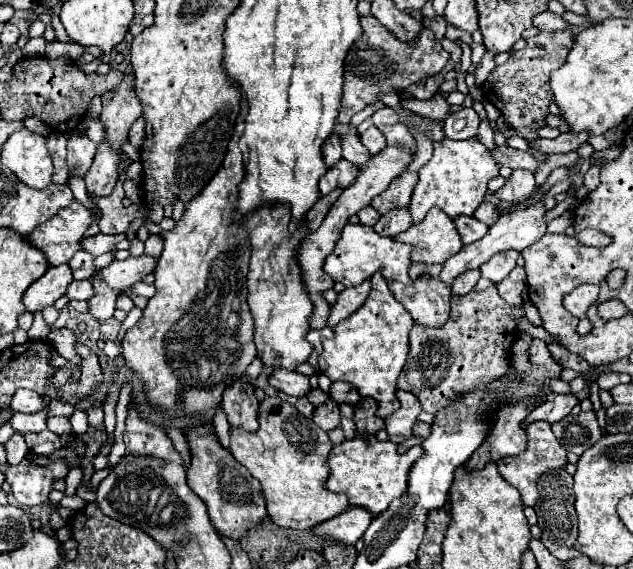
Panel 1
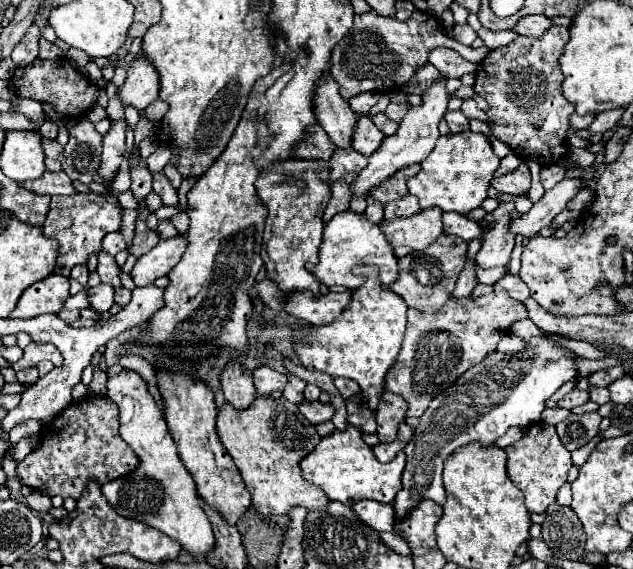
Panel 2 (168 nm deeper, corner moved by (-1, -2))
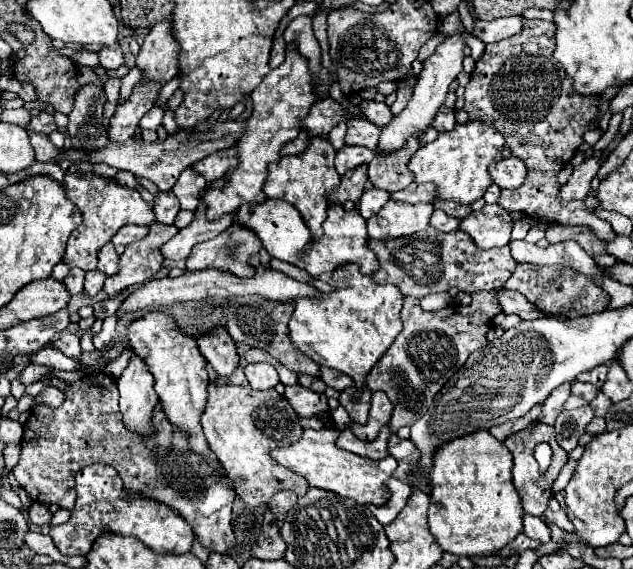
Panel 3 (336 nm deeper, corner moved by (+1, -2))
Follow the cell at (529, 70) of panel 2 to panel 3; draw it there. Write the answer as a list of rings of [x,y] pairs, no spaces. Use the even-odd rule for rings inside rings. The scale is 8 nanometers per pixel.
[[[525,20],[523,30],[515,36],[509,36],[501,42],[487,44],[483,56],[475,62],[475,70],[471,72],[471,80],[465,86],[465,106],[463,110],[469,114],[471,120],[485,120],[505,136],[507,148],[513,150],[513,156],[521,158],[527,166],[527,178],[517,190],[501,190],[499,204],[507,212],[525,212],[527,216],[539,222],[557,222],[569,226],[589,226],[597,234],[597,238],[609,238],[615,234],[611,224],[597,218],[593,212],[585,208],[583,200],[565,202],[559,200],[557,172],[573,158],[573,154],[583,144],[583,134],[599,126],[599,98],[601,94],[579,94],[573,90],[571,78],[565,74],[563,66],[553,58],[555,52],[555,26],[547,20]]]

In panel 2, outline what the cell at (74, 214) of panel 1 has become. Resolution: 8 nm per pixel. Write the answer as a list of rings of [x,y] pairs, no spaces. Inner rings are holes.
[[[85,192],[73,196],[53,196],[51,210],[43,224],[43,234],[47,238],[57,238],[59,242],[57,274],[69,276],[73,266],[85,264],[91,252],[99,252],[103,236],[109,232],[117,232],[119,226],[121,226],[121,208],[111,194],[99,196],[93,192]]]

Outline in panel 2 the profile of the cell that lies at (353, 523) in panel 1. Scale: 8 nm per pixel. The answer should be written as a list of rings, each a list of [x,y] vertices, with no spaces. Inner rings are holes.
[[[361,500],[355,506],[351,506],[351,510],[357,514],[357,518],[369,526],[375,532],[391,532],[393,530],[393,522],[395,522],[395,510],[391,504],[383,506],[381,502],[373,502],[373,500]]]

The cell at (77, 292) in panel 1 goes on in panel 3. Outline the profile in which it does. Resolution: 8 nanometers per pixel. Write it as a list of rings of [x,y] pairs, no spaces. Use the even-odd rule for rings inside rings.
[[[153,224],[149,230],[147,238],[125,246],[125,252],[119,256],[119,272],[105,280],[103,290],[107,294],[115,294],[133,284],[143,284],[163,268],[165,258],[161,254],[161,246],[179,230],[167,224]]]

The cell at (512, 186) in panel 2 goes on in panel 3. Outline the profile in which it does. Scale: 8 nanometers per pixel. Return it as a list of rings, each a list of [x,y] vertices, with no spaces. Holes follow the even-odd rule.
[[[511,156],[489,166],[489,174],[499,188],[517,188],[523,184],[527,168],[525,162],[521,162],[521,158]]]

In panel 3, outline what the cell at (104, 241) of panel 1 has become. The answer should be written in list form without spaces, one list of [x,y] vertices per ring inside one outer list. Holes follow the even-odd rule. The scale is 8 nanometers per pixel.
[[[123,226],[115,236],[113,236],[113,244],[117,246],[117,244],[131,244],[131,242],[135,242],[135,240],[141,240],[141,238],[145,238],[149,234],[149,226]]]

